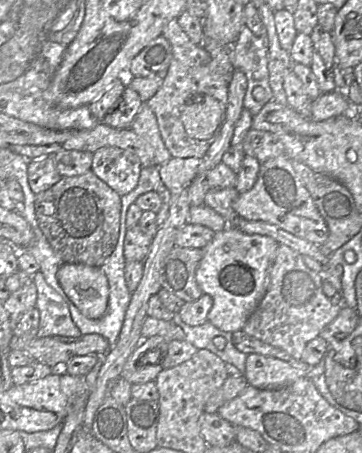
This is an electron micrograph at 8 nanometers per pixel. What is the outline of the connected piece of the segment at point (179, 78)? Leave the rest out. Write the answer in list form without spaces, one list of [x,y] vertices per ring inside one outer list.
[[[177,18],[170,20],[163,28],[162,34],[171,44],[173,58],[167,70],[161,87],[156,94],[146,101],[154,112],[161,138],[173,158],[202,158],[217,136],[198,140],[191,138],[185,131],[181,121],[181,113],[185,106],[194,100],[212,98],[218,102],[227,103],[228,87],[231,75],[221,76],[215,72],[215,63],[209,52],[201,45],[194,44],[179,25]]]

